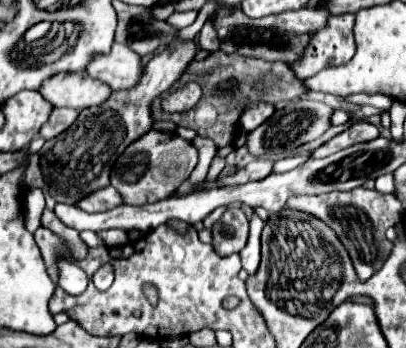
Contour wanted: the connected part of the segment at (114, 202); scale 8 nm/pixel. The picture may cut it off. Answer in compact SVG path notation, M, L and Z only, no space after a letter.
M109 186L109 188L101 188L101 190L85 196L85 200L81 200L79 208L85 212L107 212L109 208L115 208L121 204L123 204L121 194L113 186Z

